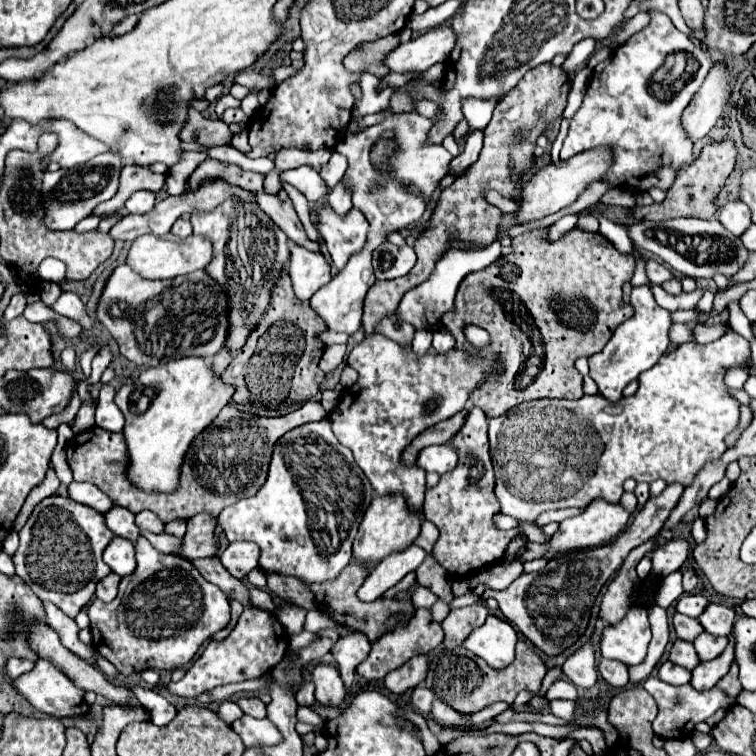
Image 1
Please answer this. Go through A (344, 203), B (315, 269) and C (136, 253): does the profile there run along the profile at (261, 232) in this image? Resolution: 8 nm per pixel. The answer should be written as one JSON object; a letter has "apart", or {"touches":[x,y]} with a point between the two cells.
{"A":"apart","B":{"touches":[289,256]},"C":{"touches":[211,246]}}

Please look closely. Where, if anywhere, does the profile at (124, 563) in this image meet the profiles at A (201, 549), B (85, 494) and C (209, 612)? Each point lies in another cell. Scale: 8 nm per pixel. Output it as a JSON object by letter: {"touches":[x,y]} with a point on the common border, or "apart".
{"A":"apart","B":"apart","C":{"touches":[135,561]}}

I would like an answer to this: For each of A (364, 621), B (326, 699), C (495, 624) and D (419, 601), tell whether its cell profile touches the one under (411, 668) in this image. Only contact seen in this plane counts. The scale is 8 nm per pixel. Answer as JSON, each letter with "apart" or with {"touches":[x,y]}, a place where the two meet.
{"A":"apart","B":"apart","C":"apart","D":"apart"}

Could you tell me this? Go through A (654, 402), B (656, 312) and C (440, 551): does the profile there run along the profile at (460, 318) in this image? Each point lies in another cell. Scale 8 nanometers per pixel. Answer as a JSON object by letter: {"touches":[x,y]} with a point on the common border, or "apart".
{"A":{"touches":[533,400]},"B":{"touches":[614,329]},"C":{"touches":[479,408]}}

